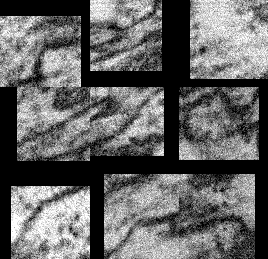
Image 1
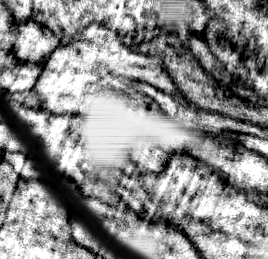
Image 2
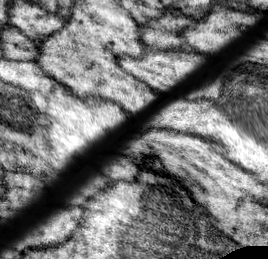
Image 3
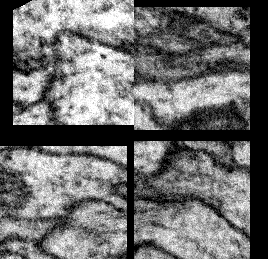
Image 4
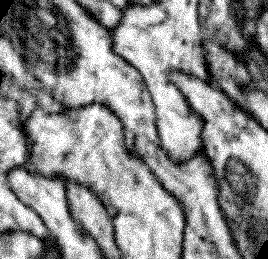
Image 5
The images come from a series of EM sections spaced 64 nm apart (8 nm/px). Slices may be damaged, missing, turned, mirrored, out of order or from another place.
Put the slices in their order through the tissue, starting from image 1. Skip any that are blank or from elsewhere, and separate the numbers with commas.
1, 2, 4, 5, 3

